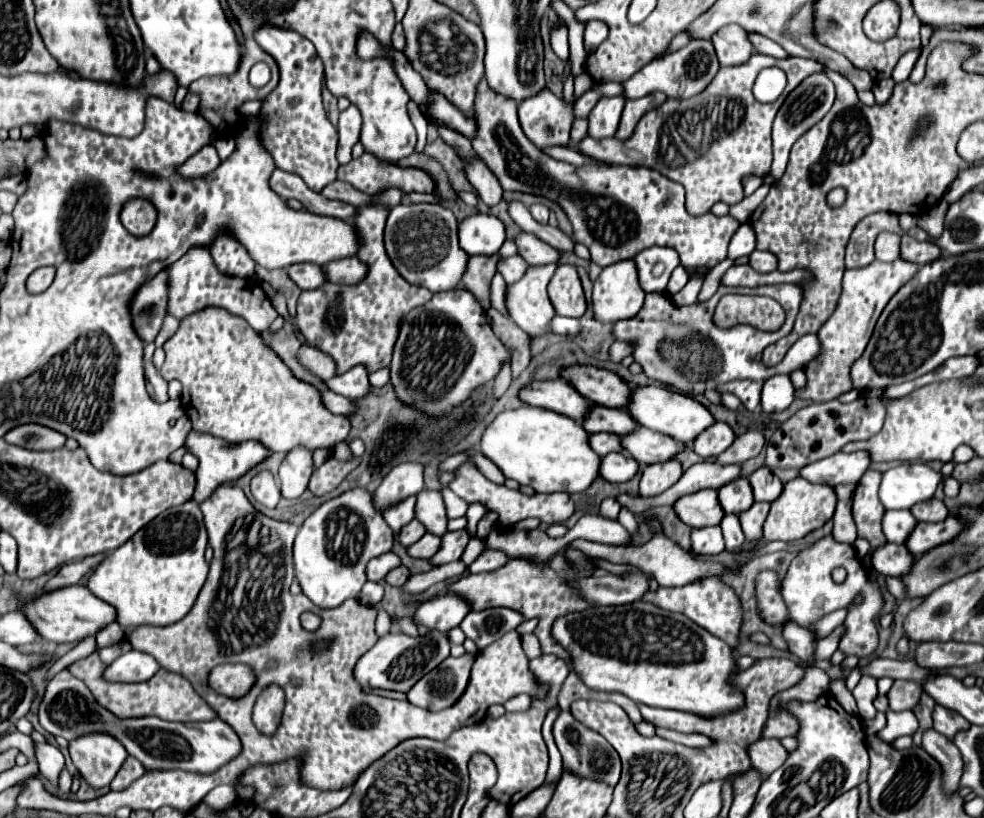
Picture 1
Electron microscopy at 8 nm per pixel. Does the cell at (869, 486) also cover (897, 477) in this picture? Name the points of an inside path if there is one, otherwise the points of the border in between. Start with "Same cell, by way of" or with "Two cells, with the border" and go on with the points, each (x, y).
Two cells, with the border (884, 472), (883, 480), (880, 480), (879, 499), (886, 510)

